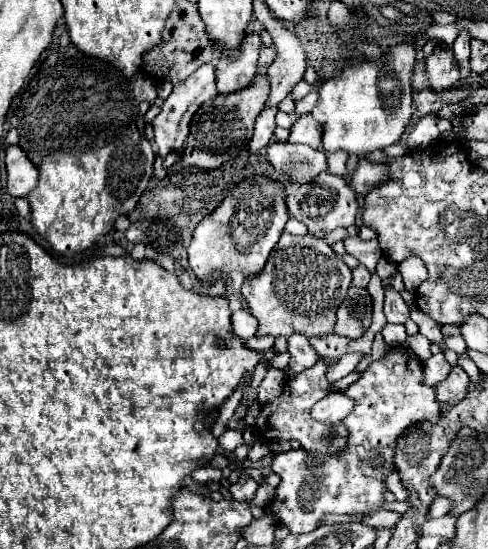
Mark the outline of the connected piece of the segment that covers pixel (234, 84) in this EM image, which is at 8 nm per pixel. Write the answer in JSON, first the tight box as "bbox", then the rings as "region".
{"bbox":[216,34,262,94],"region":[[[246,34],[242,42],[242,54],[238,60],[226,60],[224,56],[216,62],[216,86],[220,94],[228,94],[252,83],[258,64],[262,42],[258,34]]]}

